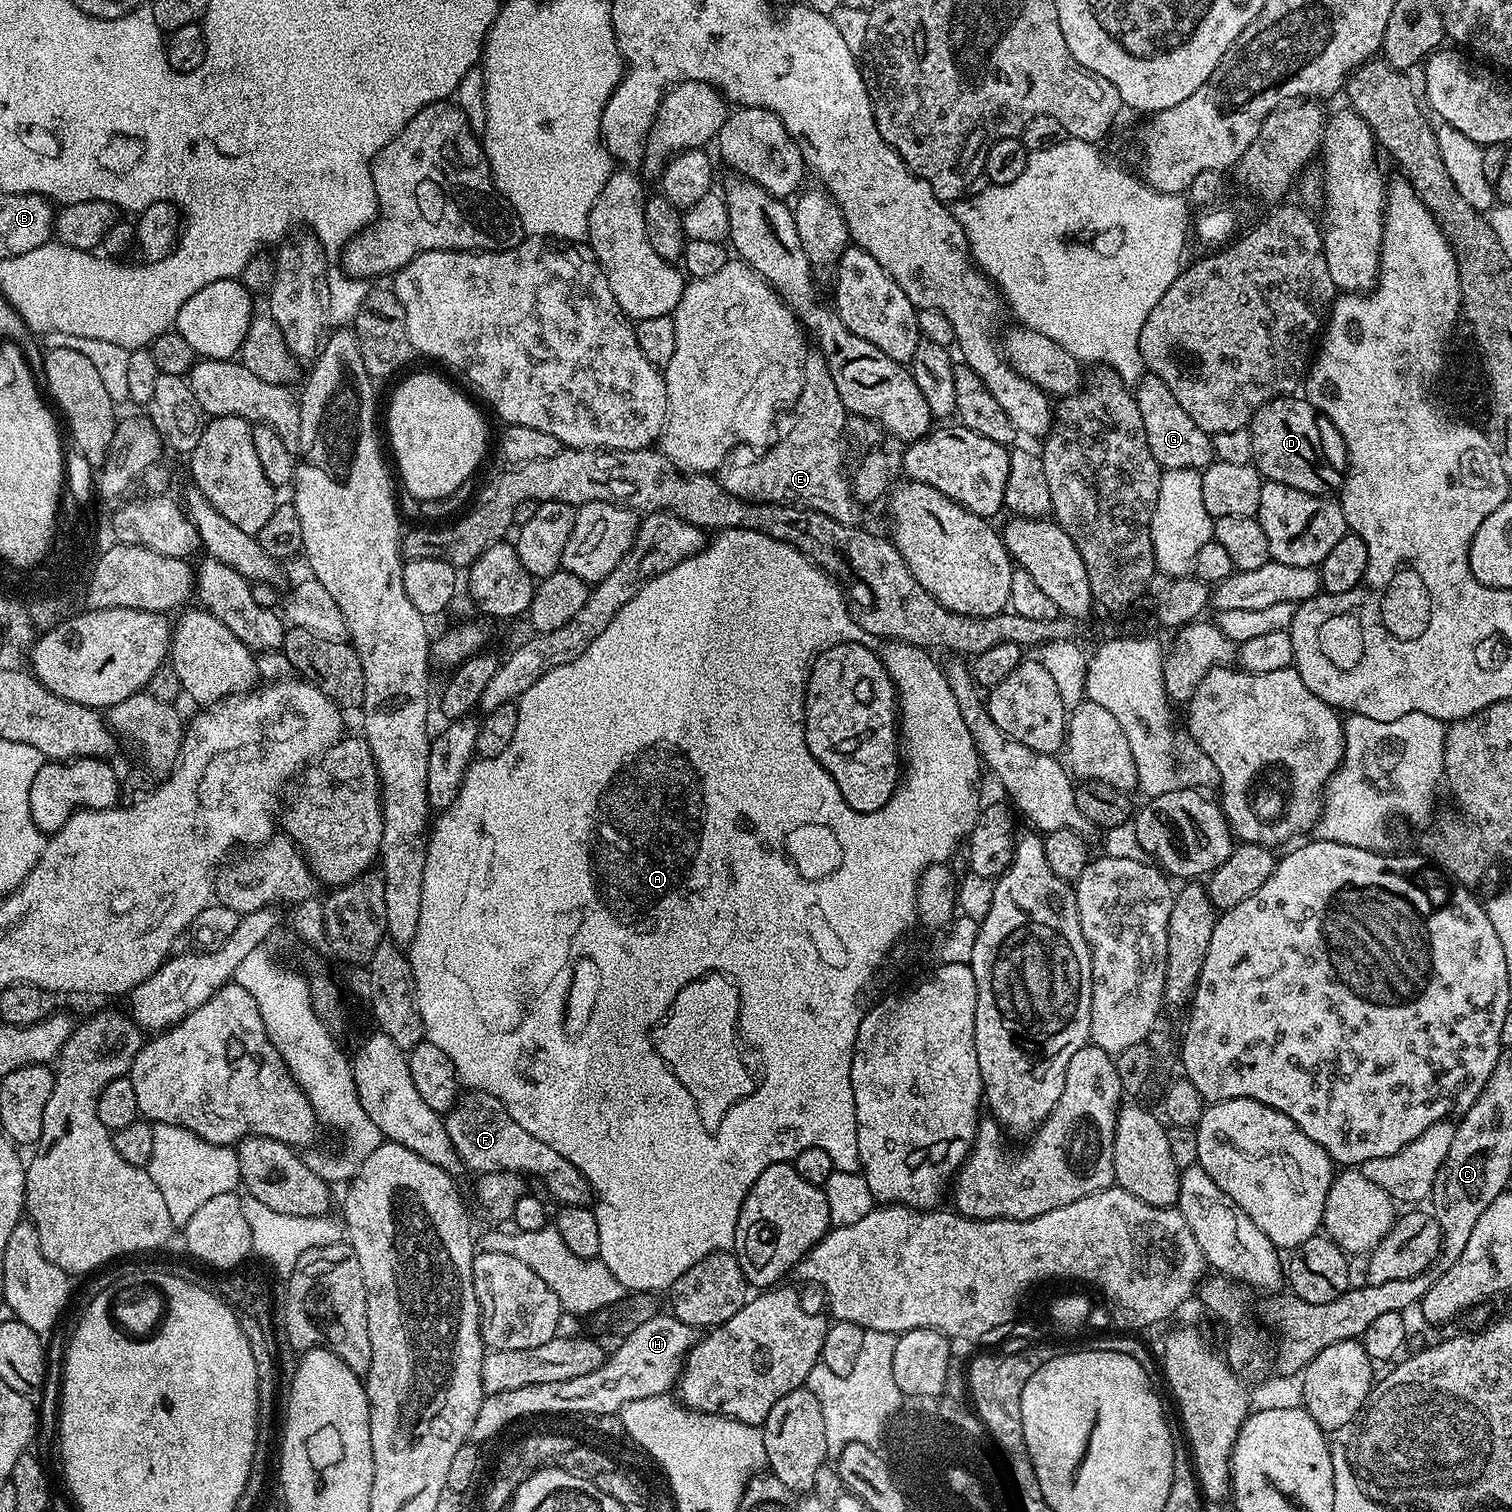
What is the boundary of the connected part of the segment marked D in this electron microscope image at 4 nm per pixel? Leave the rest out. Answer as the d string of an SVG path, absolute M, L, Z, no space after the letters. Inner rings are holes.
M1296 394L1277 396L1252 415L1252 422L1247 427L1252 438L1251 463L1265 481L1273 480L1318 497L1331 497L1342 487L1342 472L1328 461L1324 453L1321 421L1316 409L1307 399L1300 397L1299 400L1298 397Z

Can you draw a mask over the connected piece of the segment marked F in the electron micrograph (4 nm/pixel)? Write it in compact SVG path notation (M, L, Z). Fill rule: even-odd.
M475 1090L463 1093L455 1104L445 1113L444 1125L450 1140L454 1143L454 1148L460 1156L461 1163L470 1168L473 1173L486 1174L490 1172L519 1172L520 1175L534 1177L542 1182L545 1192L559 1205L589 1205L594 1198L594 1193L589 1186L587 1178L583 1172L579 1172L576 1166L568 1159L562 1158L562 1154L547 1146L546 1142L541 1142L534 1135L527 1133L525 1129L514 1122L514 1118L510 1117L509 1112L505 1109L500 1099L494 1098L485 1092Z

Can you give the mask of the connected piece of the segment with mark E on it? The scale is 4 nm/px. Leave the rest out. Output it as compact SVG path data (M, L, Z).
M809 351L804 357L804 385L794 408L800 411L800 417L789 426L788 433L765 456L760 456L749 464L725 463L718 472L720 485L727 492L733 492L738 498L751 500L754 504L803 506L836 520L844 520L852 504L854 505L850 476L847 471L844 473L844 452L840 449L840 440L842 444L846 436L846 413L842 398L838 398L838 390L834 390L834 378L830 378L830 370L819 351Z

